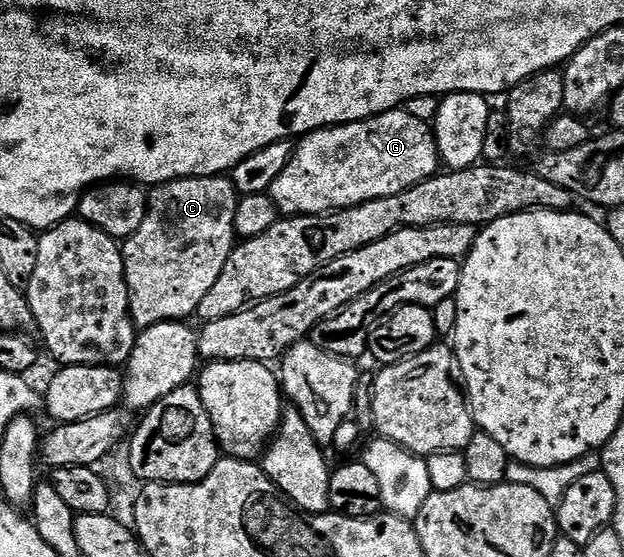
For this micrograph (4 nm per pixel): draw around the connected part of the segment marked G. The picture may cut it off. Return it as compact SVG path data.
M405 110L383 112L368 120L352 124L337 124L334 128L319 128L309 132L295 144L295 153L289 158L289 166L281 170L277 182L269 193L277 210L284 217L321 216L340 208L352 208L366 200L389 198L401 194L440 171L441 161L432 125L421 118L413 118Z

